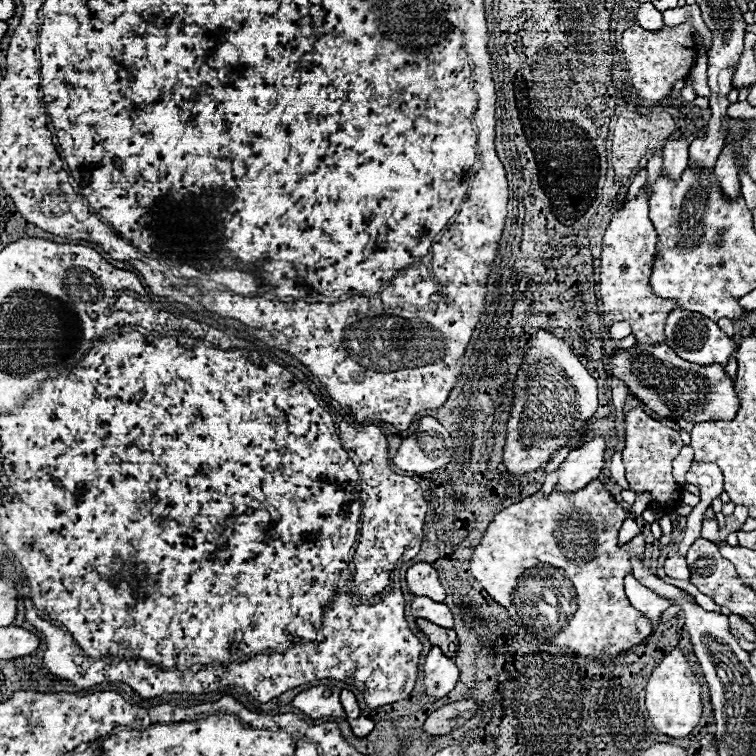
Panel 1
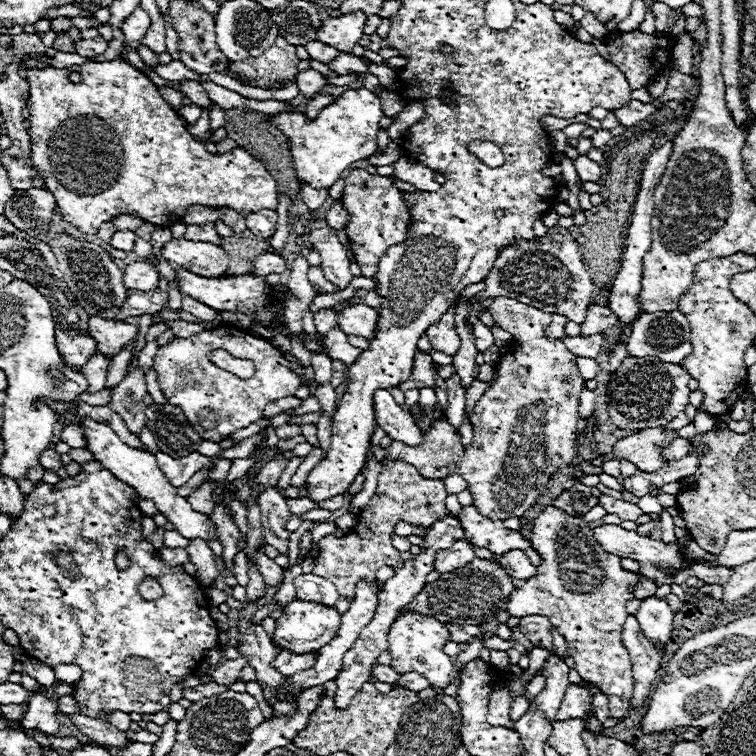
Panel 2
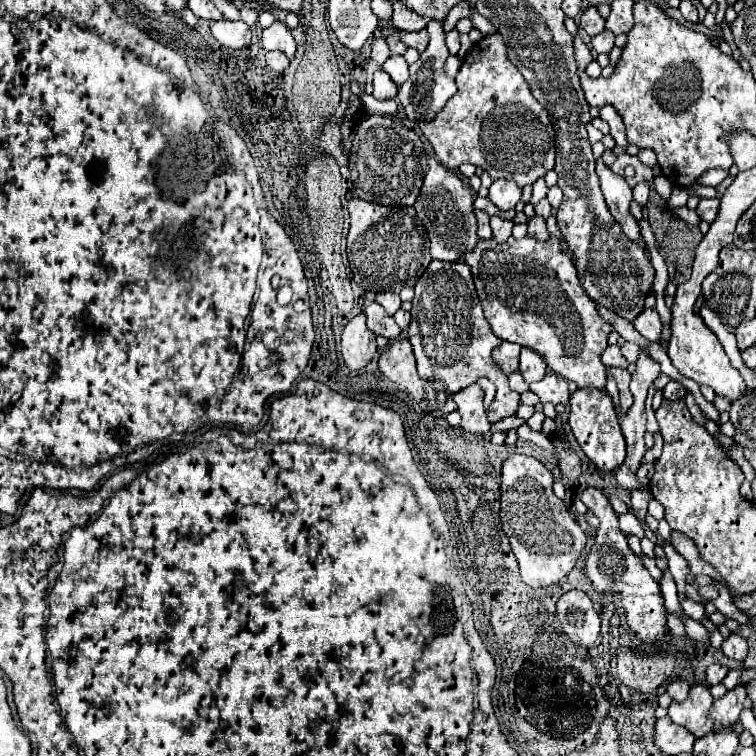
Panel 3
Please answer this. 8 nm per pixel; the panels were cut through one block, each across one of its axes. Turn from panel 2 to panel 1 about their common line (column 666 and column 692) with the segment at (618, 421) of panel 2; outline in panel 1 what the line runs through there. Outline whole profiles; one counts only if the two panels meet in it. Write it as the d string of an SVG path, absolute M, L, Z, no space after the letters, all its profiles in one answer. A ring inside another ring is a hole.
M634 346L630 350L616 350L612 358L608 358L608 368L612 376L626 382L630 392L642 400L648 408L652 408L658 416L666 416L670 420L688 420L692 424L700 422L716 422L716 420L732 420L738 410L738 398L734 392L734 382L726 376L724 368L718 364L700 368L698 364L688 364L688 360L680 360L672 348L662 346Z

